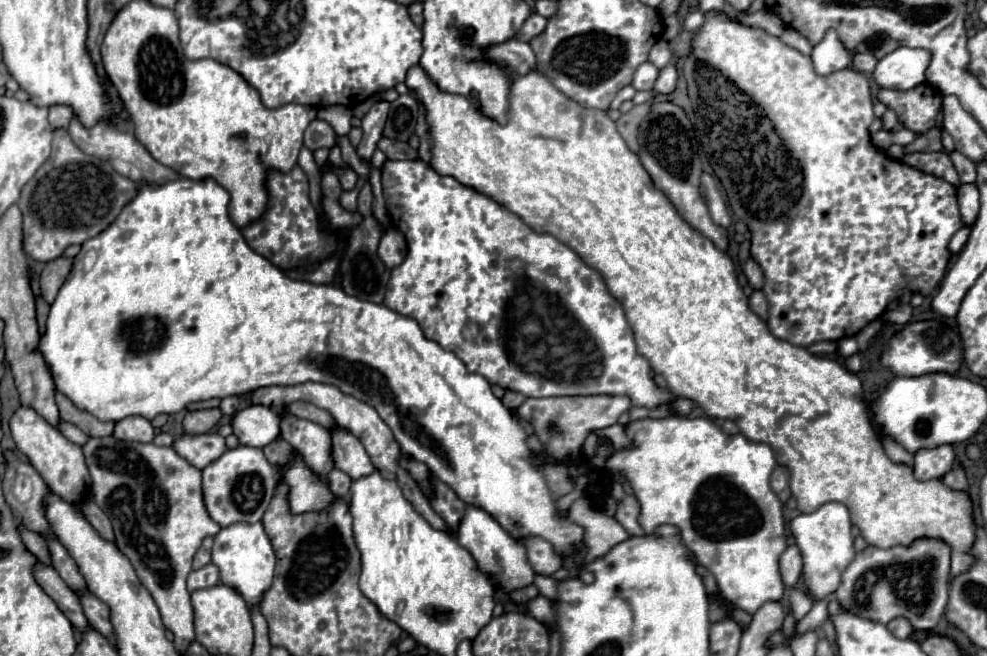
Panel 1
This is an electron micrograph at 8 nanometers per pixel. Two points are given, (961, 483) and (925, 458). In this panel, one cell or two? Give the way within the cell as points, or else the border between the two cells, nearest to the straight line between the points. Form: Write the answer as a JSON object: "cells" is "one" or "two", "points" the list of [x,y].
{"cells":"two","points":[[942,478],[952,469],[952,466],[954,466],[955,463],[957,463]]}

